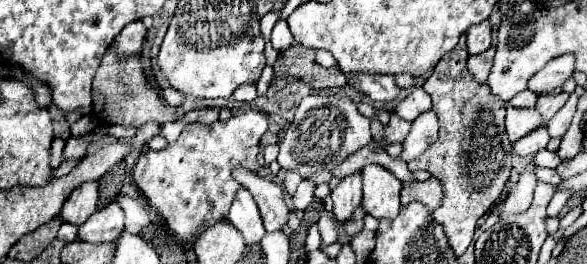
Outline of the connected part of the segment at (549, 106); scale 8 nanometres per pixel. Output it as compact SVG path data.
M559 92L559 94L555 94L555 96L545 94L545 96L539 96L535 108L541 112L541 116L543 116L545 120L551 120L551 118L555 116L555 112L567 102L567 98L569 98L569 94L565 94L565 92Z

